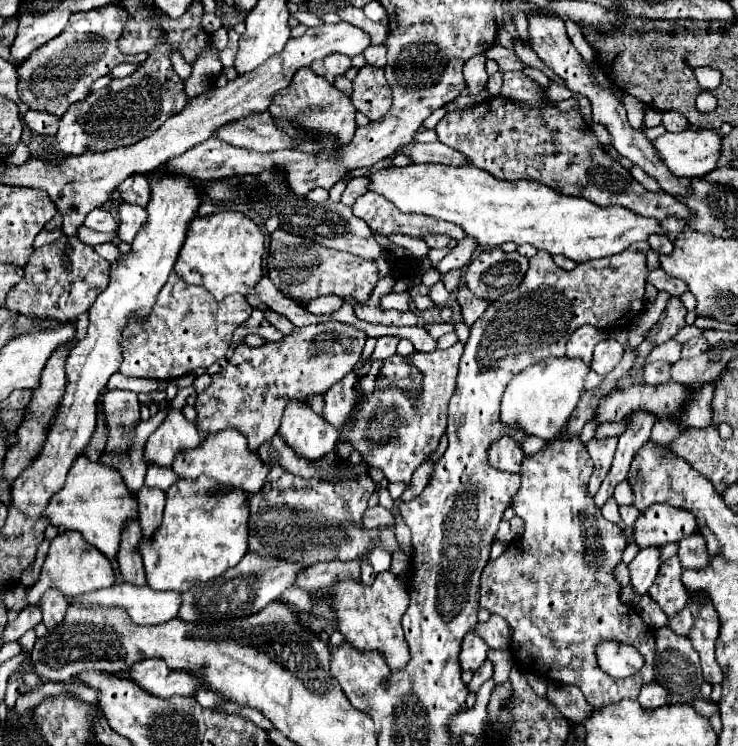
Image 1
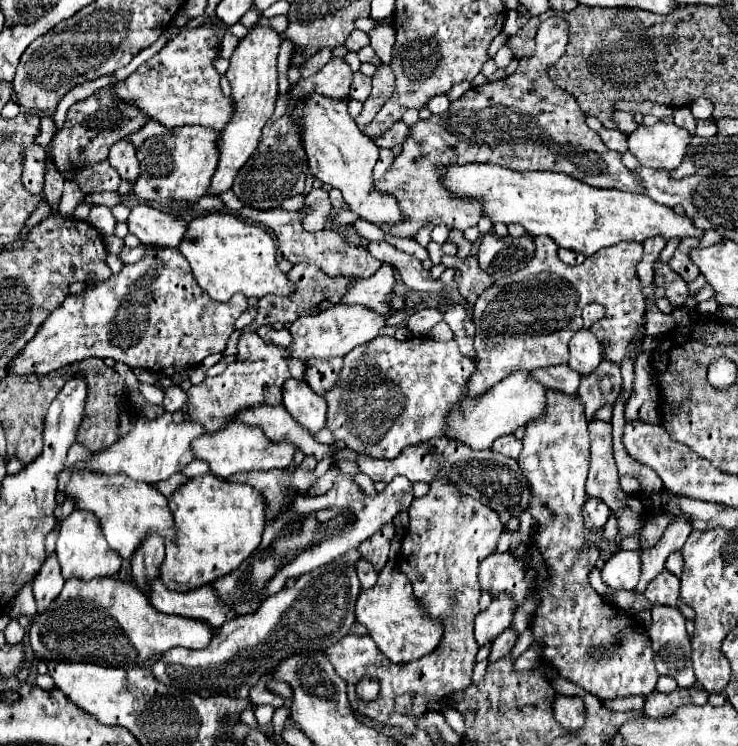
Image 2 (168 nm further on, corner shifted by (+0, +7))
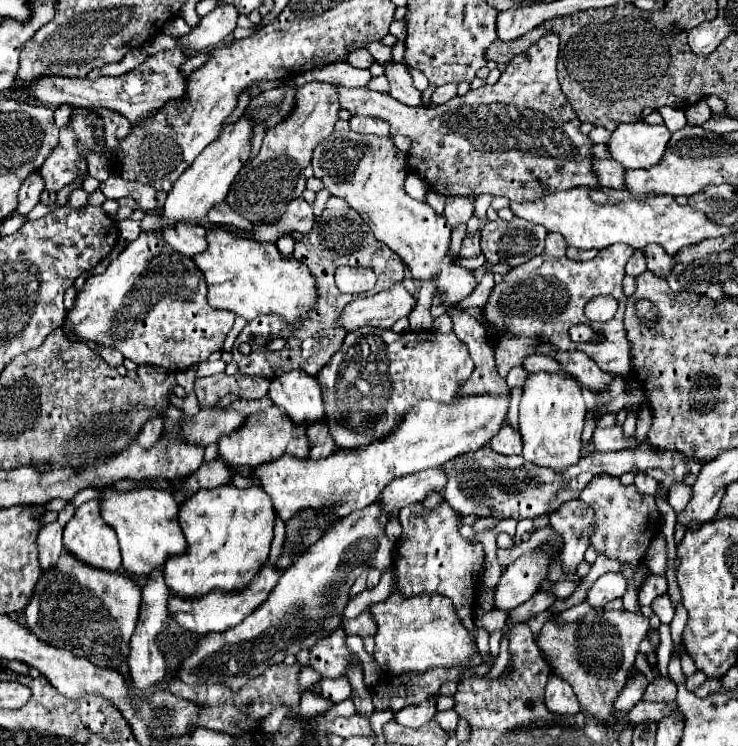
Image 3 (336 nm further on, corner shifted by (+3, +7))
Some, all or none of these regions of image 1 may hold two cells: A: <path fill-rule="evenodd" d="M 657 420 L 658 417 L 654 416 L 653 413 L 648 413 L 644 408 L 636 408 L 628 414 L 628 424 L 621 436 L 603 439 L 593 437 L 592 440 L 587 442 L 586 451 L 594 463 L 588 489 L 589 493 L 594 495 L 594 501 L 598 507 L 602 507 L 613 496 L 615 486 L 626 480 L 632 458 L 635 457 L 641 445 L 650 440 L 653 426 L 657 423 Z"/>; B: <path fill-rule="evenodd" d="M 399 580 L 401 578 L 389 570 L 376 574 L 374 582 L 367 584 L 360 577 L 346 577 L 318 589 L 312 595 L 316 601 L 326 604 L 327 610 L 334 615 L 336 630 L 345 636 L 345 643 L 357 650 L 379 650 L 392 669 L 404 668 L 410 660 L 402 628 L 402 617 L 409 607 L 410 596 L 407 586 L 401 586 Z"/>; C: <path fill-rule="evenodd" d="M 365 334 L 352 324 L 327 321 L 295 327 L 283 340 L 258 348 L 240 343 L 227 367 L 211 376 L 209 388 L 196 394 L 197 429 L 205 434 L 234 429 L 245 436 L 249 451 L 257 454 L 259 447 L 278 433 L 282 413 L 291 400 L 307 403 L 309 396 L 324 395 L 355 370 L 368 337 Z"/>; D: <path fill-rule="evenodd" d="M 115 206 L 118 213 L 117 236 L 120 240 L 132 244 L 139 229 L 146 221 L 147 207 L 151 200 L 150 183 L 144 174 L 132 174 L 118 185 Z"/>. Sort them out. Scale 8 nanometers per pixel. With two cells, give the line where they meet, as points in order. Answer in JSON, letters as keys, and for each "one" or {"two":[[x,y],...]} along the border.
{"A":{"two":[[618,437],[610,467],[594,495]]},"B":"one","C":"one","D":{"two":[[118,197],[132,203],[146,209]]}}

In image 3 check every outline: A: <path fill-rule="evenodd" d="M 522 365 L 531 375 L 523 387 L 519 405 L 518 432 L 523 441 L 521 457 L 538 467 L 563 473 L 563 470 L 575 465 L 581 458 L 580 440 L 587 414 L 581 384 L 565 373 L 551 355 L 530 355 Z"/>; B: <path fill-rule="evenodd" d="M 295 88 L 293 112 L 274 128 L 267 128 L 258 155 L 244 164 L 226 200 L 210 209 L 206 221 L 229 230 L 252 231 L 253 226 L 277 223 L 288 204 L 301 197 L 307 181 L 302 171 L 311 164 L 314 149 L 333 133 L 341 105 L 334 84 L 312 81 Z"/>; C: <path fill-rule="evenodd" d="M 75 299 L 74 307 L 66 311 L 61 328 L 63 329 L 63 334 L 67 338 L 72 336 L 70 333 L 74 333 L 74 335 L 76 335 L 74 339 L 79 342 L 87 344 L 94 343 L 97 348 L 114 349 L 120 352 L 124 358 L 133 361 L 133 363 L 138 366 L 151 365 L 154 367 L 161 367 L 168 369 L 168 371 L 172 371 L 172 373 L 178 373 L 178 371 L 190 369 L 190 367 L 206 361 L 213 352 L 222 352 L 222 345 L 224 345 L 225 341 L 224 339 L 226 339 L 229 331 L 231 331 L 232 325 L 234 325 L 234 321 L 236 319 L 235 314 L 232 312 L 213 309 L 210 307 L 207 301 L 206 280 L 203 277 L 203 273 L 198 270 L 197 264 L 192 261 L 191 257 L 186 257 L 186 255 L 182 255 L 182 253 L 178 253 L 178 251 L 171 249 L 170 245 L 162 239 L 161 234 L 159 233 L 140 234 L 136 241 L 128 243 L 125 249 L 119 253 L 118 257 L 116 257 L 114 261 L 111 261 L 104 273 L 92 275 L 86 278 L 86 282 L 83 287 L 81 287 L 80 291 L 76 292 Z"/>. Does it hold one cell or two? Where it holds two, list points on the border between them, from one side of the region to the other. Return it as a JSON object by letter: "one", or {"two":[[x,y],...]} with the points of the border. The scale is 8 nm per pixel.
{"A":{"two":[[531,373],[533,371],[550,371],[569,377]]},"B":{"two":[[225,200],[236,212],[253,225]]},"C":"one"}

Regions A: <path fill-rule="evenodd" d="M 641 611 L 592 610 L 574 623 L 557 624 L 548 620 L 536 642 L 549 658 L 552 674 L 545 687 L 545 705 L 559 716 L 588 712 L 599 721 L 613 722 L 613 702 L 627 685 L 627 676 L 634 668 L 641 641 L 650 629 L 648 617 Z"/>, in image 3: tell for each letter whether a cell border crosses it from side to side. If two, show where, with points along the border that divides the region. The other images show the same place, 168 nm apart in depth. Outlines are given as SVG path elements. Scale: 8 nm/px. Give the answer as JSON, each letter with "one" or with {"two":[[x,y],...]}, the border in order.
{"A":{"two":[[552,673],[561,676],[569,684],[581,710]]}}

